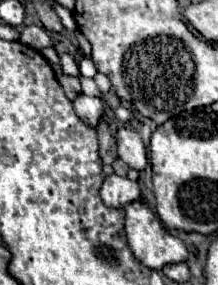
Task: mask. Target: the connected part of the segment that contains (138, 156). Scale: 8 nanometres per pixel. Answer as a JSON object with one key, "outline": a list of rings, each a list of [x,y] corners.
{"outline":[[[120,128],[116,132],[118,156],[134,170],[144,170],[147,166],[147,149],[142,144],[142,138],[132,128]]]}

